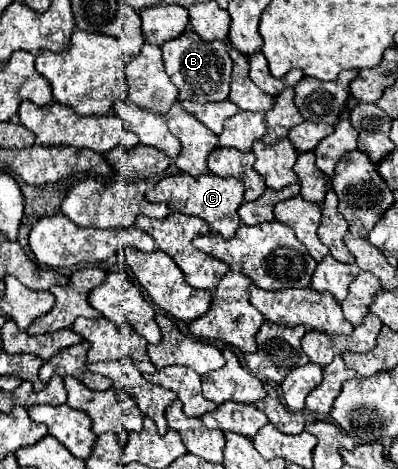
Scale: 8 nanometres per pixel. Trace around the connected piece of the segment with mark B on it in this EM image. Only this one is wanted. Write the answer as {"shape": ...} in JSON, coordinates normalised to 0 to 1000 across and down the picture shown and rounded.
{"shape":[[[462,64],[437,85],[407,94],[412,111],[412,145],[427,162],[432,179],[447,188],[447,209],[482,213],[482,217],[553,217],[573,209],[578,196],[578,158],[583,158],[583,128],[568,107],[568,90],[513,90],[482,64]]]}

